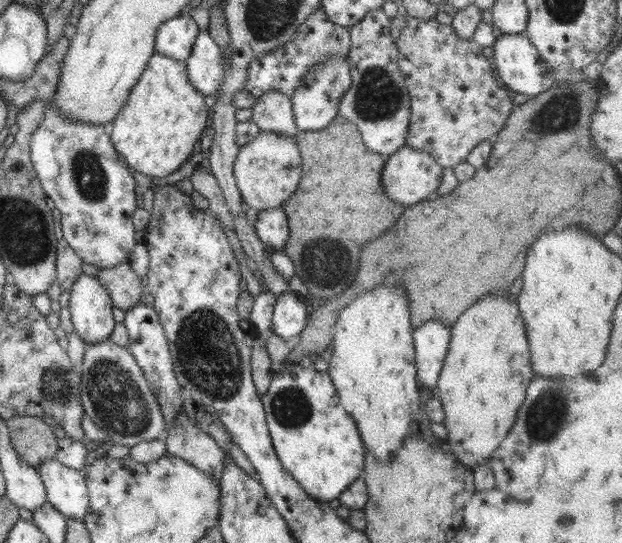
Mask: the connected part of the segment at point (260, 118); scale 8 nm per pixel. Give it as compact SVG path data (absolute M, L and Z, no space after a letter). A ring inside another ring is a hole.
M269 90L256 99L252 119L260 131L294 137L299 129L294 121L291 98L279 90Z

